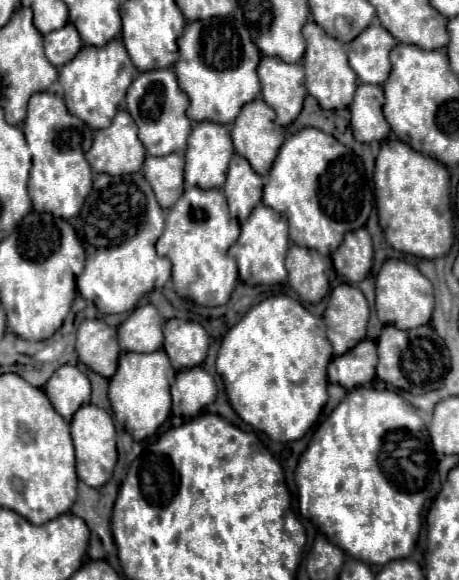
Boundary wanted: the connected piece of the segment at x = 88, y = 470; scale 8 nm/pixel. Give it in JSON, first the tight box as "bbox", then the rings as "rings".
{"bbox":[70,405,116,487],"rings":[[[84,405],[70,421],[70,433],[76,447],[76,473],[78,477],[90,485],[90,487],[102,487],[114,471],[116,465],[116,429],[112,417],[96,407],[96,405]]]}

